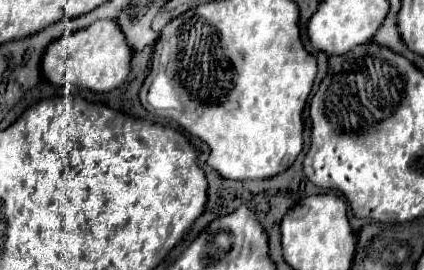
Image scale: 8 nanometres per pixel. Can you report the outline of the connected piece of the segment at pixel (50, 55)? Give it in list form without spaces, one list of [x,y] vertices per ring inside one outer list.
[[[99,20],[89,28],[71,32],[55,42],[51,42],[43,54],[41,70],[45,78],[53,84],[71,84],[93,92],[109,92],[121,86],[129,74],[131,48],[127,46],[123,32],[111,20]]]

